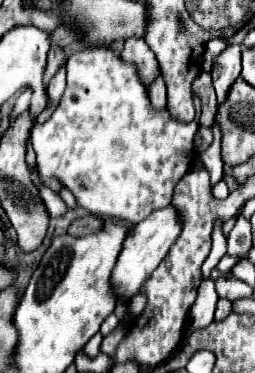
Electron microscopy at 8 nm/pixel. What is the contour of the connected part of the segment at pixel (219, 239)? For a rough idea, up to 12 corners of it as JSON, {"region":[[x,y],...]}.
{"region":[[214,221],[212,249],[202,265],[202,275],[210,271],[226,255],[226,237],[222,221]]}

